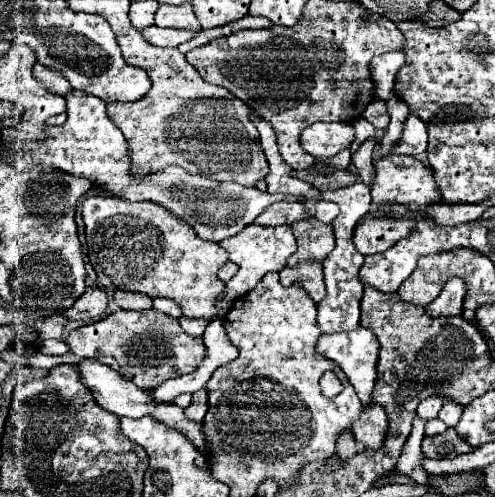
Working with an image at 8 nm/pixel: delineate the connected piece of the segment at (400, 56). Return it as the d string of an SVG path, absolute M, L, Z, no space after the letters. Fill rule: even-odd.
M403 51L387 52L371 61L371 79L375 83L375 95L379 99L393 97L395 77L405 62L406 56Z

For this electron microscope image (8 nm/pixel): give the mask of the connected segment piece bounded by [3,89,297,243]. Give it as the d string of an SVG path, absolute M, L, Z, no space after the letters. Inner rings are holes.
M71 91L67 97L67 123L61 127L47 125L47 141L41 143L13 143L3 145L11 149L17 159L15 163L25 169L33 163L39 163L43 167L53 167L59 171L67 171L79 177L93 179L99 187L105 189L107 195L115 195L129 201L157 201L165 209L169 209L173 215L183 217L189 225L199 229L199 223L211 227L211 233L199 233L201 239L209 239L219 243L225 237L237 235L245 225L249 225L265 207L269 207L275 201L297 201L295 197L283 197L283 195L269 195L259 191L257 187L243 187L233 181L213 181L207 177L191 175L179 167L169 167L157 175L135 179L131 177L131 165L129 165L129 147L123 139L123 133L113 125L111 117L107 117L107 103L99 101L99 97L91 97L83 91Z

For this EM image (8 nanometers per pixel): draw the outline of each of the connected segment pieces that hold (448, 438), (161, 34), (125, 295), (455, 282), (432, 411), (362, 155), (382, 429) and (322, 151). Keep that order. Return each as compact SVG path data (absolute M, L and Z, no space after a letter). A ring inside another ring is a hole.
M451 427L443 435L423 439L423 455L429 459L441 459L445 455L459 455L459 453L469 453L469 451L471 451L471 445L459 439L455 429Z
M151 25L147 29L141 29L143 37L147 41L151 41L151 45L155 47L177 47L185 41L189 41L191 37L195 37L197 33L193 31L181 31L181 29L163 29L157 25Z
M115 291L113 299L115 299L115 303L121 309L127 309L127 311L131 311L131 309L135 309L135 311L139 311L139 309L151 309L151 301L153 301L149 295L129 293L129 291Z
M451 277L439 297L431 301L425 311L429 317L447 317L447 315L461 315L463 313L463 297L465 297L465 281L459 277Z
M429 397L429 399L425 399L425 401L419 403L417 417L421 417L423 421L431 421L431 419L437 417L441 405L443 405L443 397Z
M365 141L361 143L361 147L351 155L351 163L357 167L357 175L363 179L363 183L371 185L373 183L373 175L375 175L375 169L373 169L373 147L375 147L375 141Z
M371 403L363 409L359 421L353 423L351 433L361 449L375 451L383 447L383 441L387 439L387 429L389 429L389 421L385 411L377 403Z
M315 123L301 133L301 147L315 159L331 159L355 139L349 123Z

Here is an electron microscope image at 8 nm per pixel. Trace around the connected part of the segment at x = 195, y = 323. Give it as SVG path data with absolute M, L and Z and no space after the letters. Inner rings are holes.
M181 317L181 319L179 319L179 325L181 325L183 331L189 333L189 335L201 335L201 333L205 331L207 323L209 323L207 319L187 319L187 317Z

